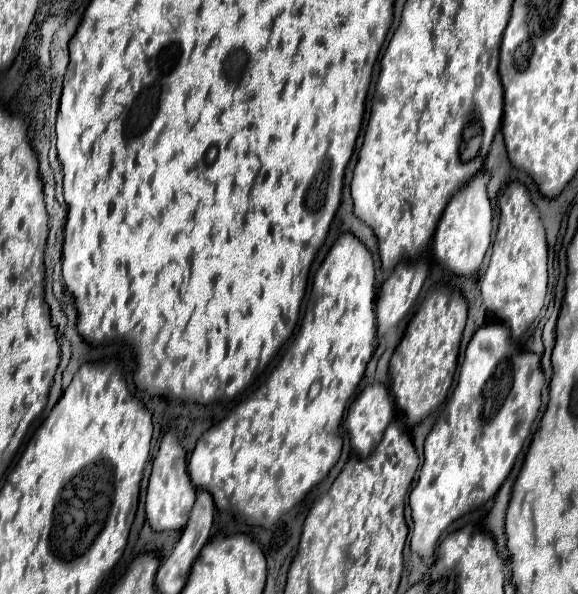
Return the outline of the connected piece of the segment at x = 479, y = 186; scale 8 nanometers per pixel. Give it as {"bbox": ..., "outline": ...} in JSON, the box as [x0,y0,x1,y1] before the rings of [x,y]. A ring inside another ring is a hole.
{"bbox":[432,171,492,275],"outline":[[[484,171],[476,173],[476,177],[472,177],[472,181],[468,181],[468,185],[464,185],[464,189],[460,189],[460,193],[456,193],[456,197],[452,197],[452,201],[446,205],[442,219],[436,227],[432,245],[434,257],[442,267],[446,267],[456,275],[476,273],[490,245],[492,207],[486,195],[486,187],[488,187],[488,173]]]}

